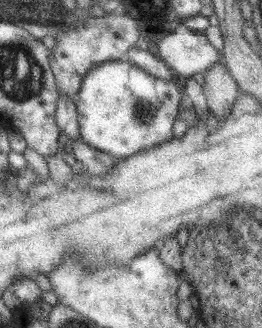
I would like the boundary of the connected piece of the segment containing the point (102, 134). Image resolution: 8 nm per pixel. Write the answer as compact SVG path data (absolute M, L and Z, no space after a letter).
M129 61L99 63L86 73L77 91L75 102L80 138L117 159L133 155L140 149L173 138L171 124L183 97L171 80L153 77Z

